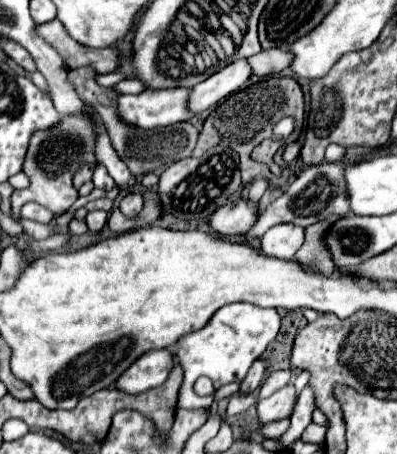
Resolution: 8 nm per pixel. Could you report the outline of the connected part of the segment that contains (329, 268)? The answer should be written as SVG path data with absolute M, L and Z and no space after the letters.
M319 222L305 228L305 244L295 252L295 262L329 278L331 272L335 272L335 266L327 254L327 248L323 246L323 230L327 230L325 226L327 222Z

